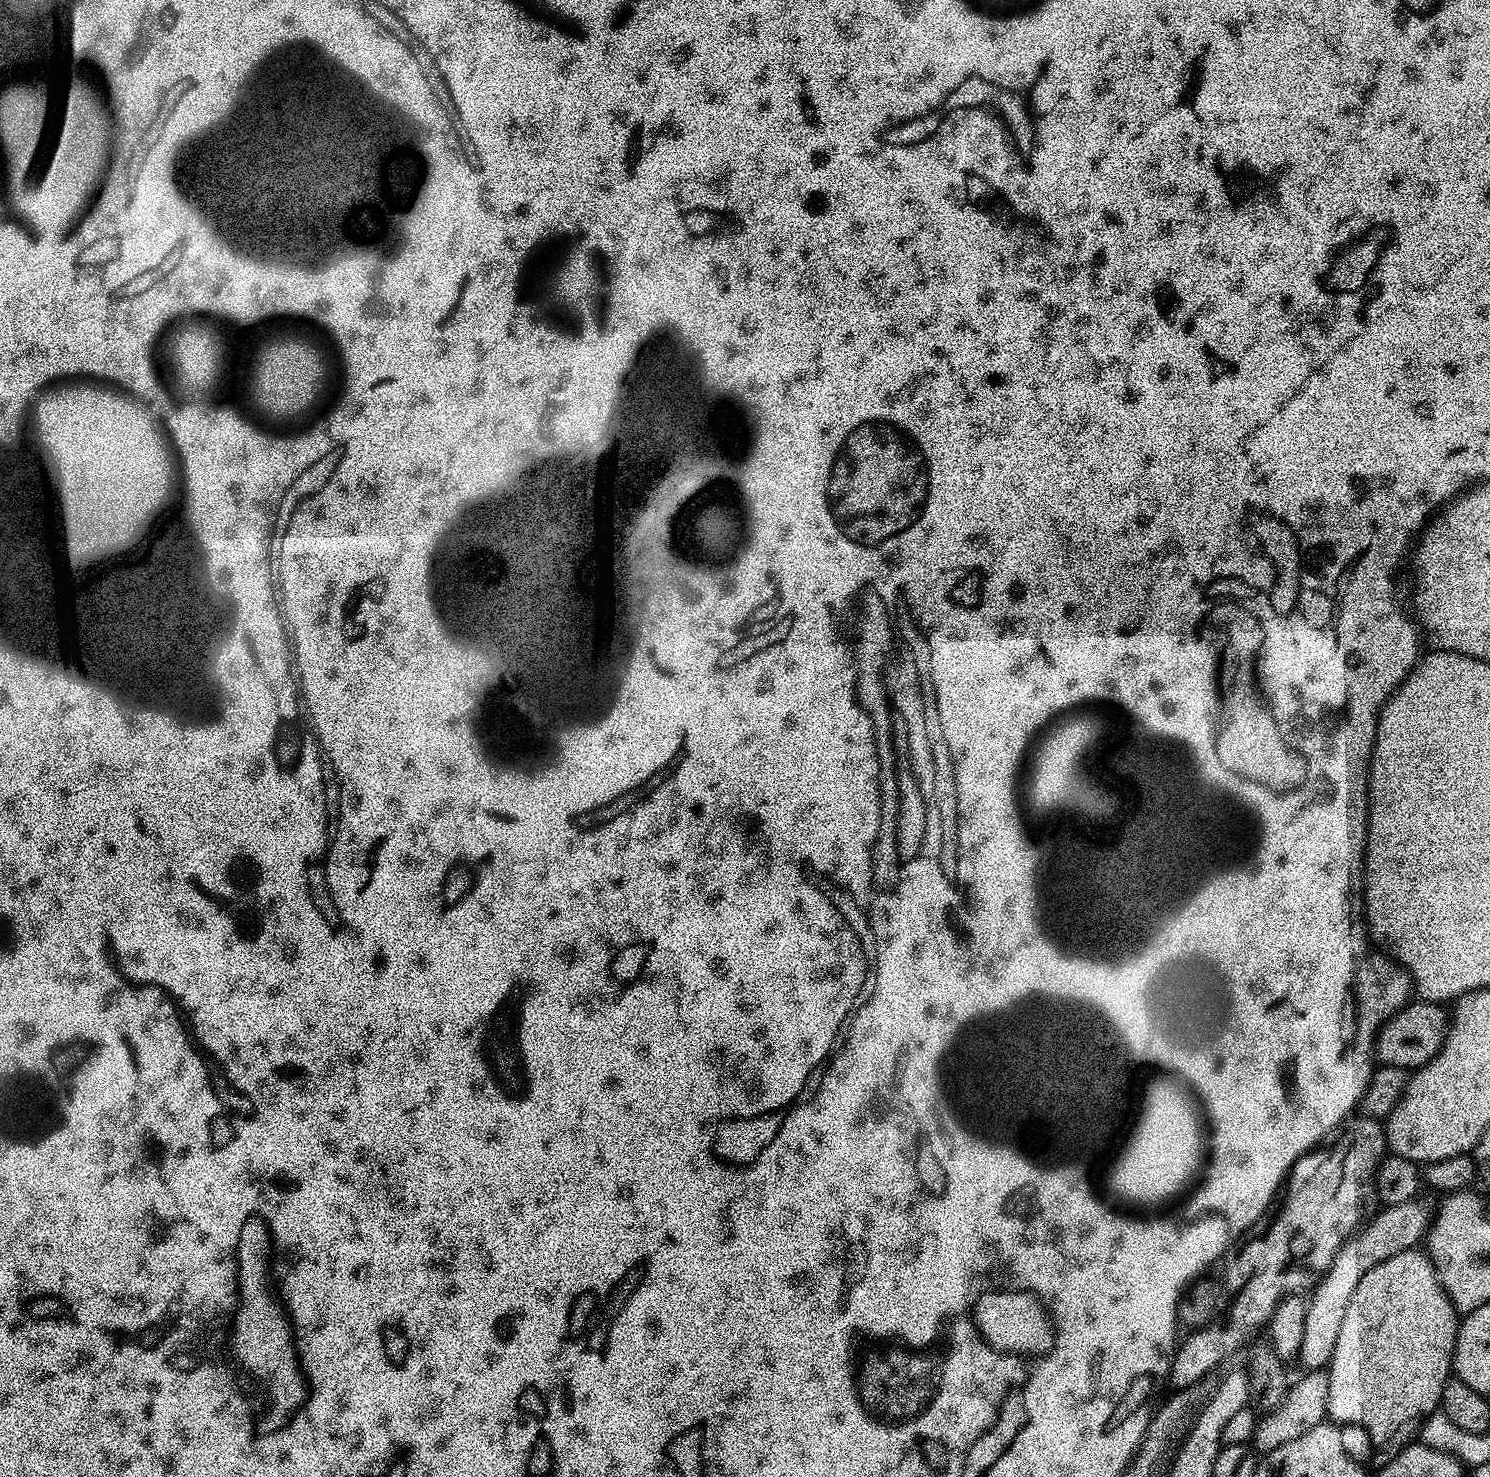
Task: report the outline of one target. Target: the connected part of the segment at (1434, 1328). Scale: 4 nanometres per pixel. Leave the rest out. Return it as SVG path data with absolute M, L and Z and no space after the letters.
M1413 1250L1394 1254L1394 1258L1386 1258L1386 1262L1378 1262L1374 1270L1358 1282L1358 1290L1354 1290L1354 1298L1350 1298L1350 1306L1346 1306L1346 1318L1342 1318L1342 1330L1338 1330L1338 1346L1334 1346L1332 1359L1326 1365L1330 1378L1330 1398L1328 1399L1327 1419L1337 1425L1357 1424L1366 1435L1372 1439L1376 1452L1380 1458L1391 1458L1398 1455L1402 1449L1417 1439L1420 1424L1430 1413L1440 1408L1440 1395L1448 1385L1452 1372L1452 1351L1456 1348L1456 1330L1458 1327L1458 1313L1450 1298L1444 1293L1440 1279L1436 1276L1436 1267L1423 1251Z

